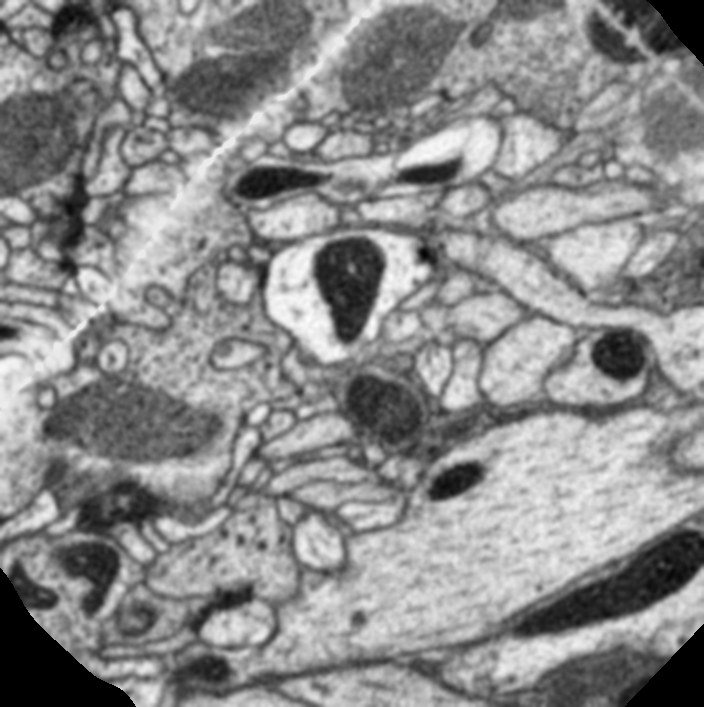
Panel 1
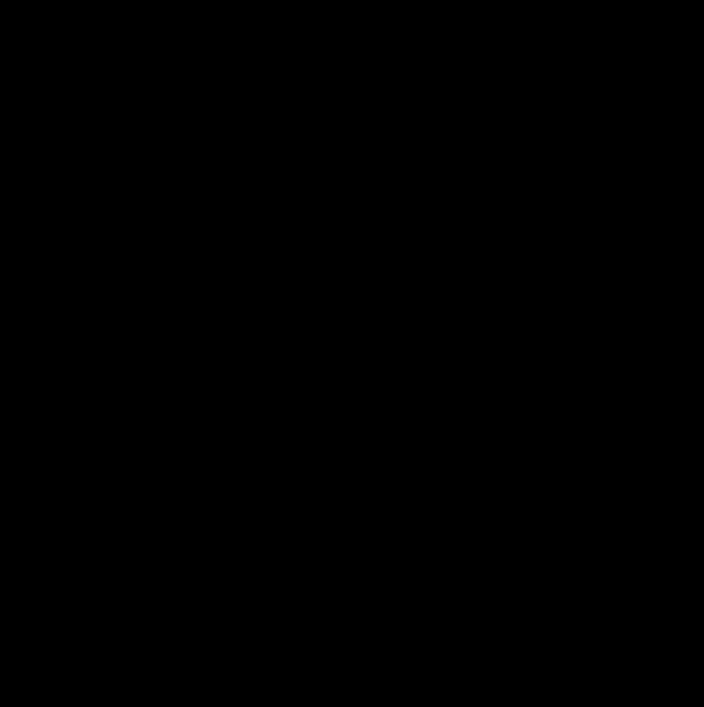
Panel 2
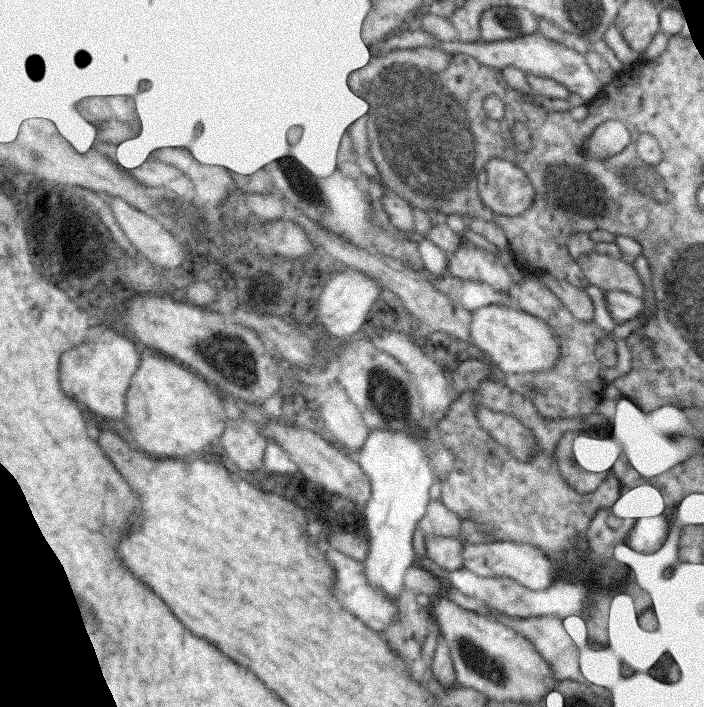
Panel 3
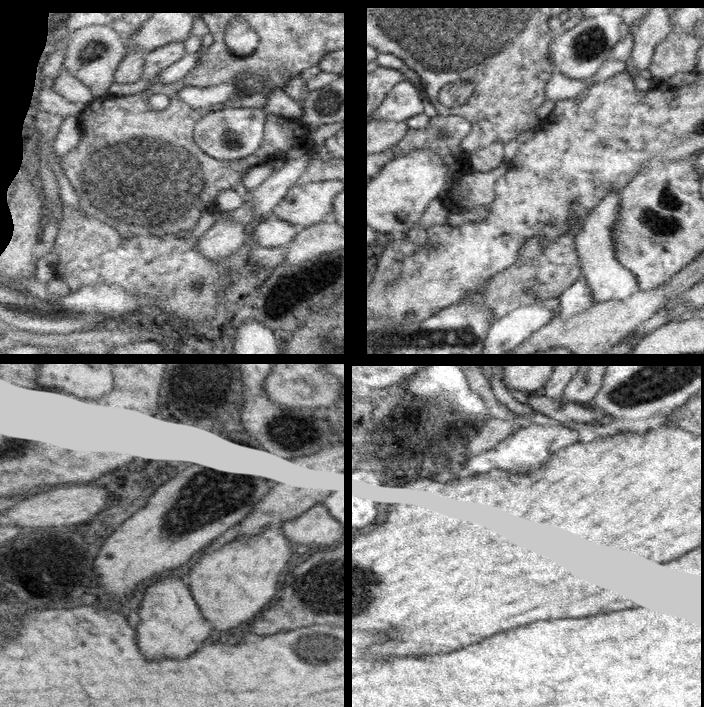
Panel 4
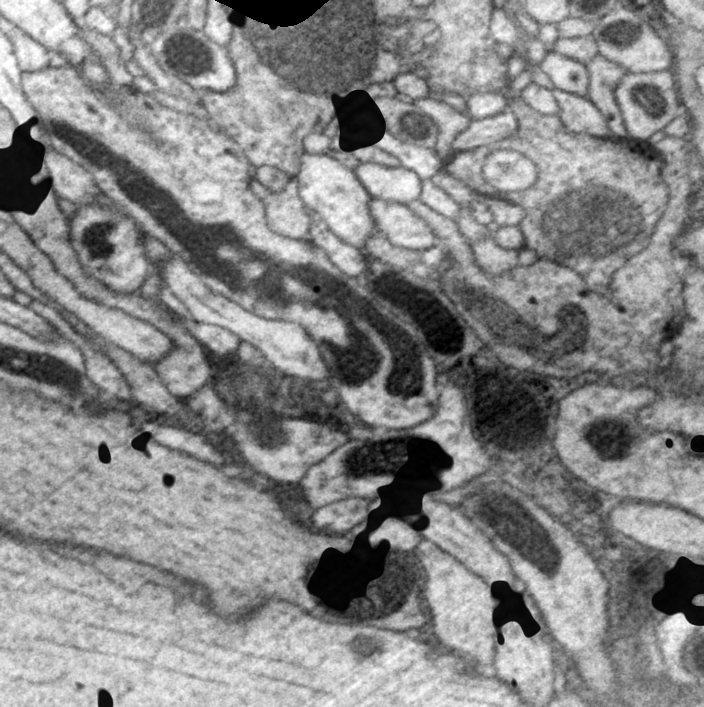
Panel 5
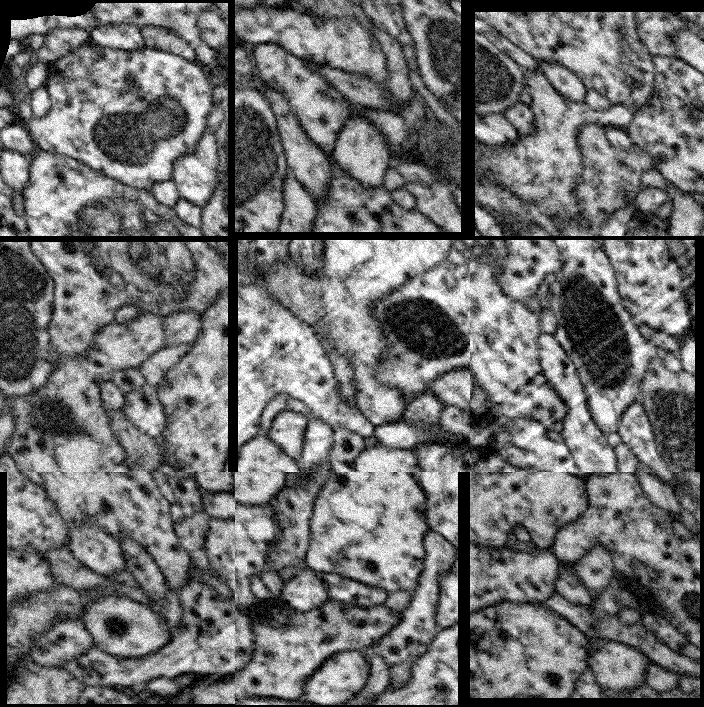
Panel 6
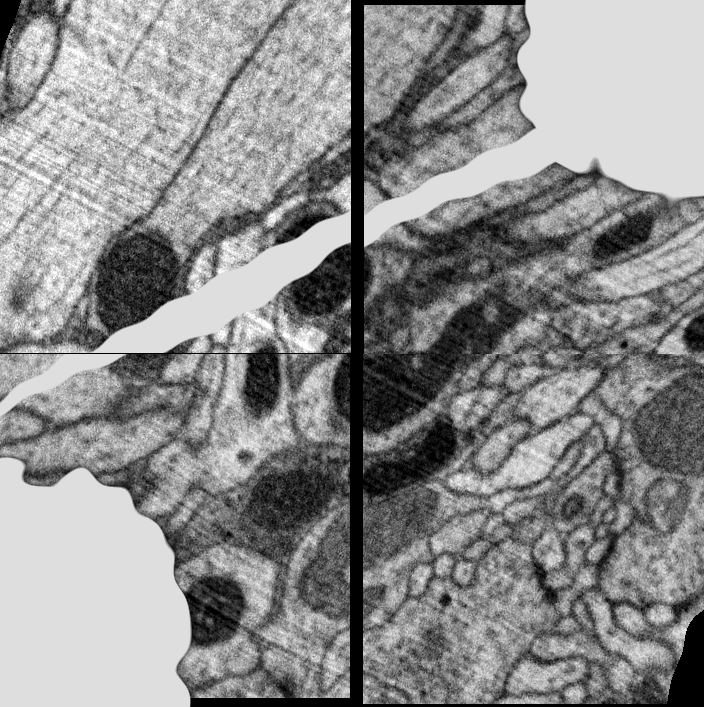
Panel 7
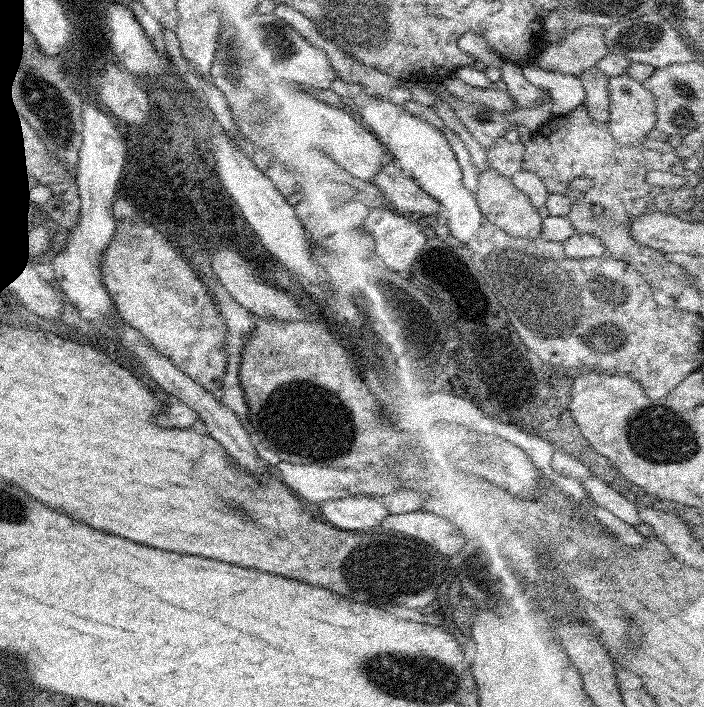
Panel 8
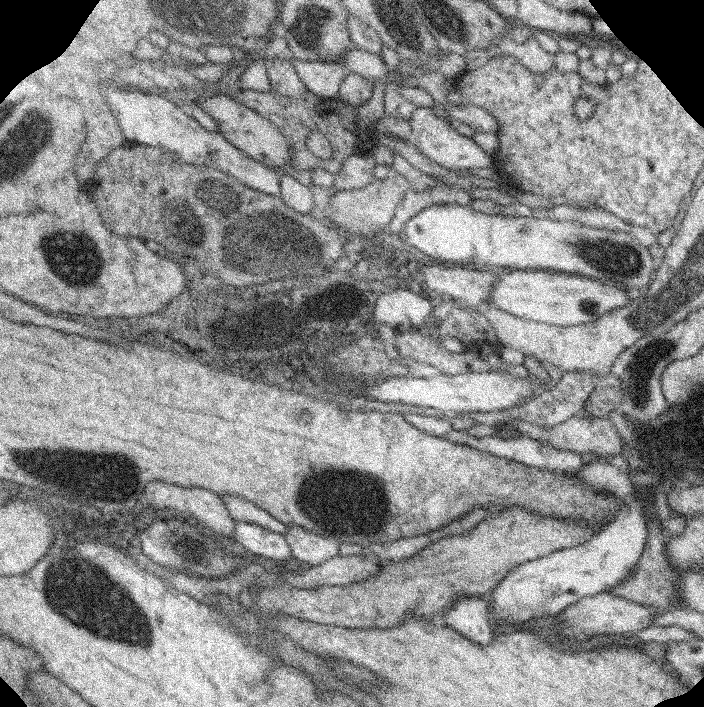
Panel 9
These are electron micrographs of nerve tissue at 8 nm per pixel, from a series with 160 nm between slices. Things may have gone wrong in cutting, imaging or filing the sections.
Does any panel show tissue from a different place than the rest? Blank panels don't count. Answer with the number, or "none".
6

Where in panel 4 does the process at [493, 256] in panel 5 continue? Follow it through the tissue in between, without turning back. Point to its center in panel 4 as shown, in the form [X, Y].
[222, 239]

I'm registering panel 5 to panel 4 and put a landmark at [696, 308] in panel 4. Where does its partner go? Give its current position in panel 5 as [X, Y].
[53, 319]

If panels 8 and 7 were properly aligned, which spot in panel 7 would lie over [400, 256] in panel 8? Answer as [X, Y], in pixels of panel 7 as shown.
[456, 409]

